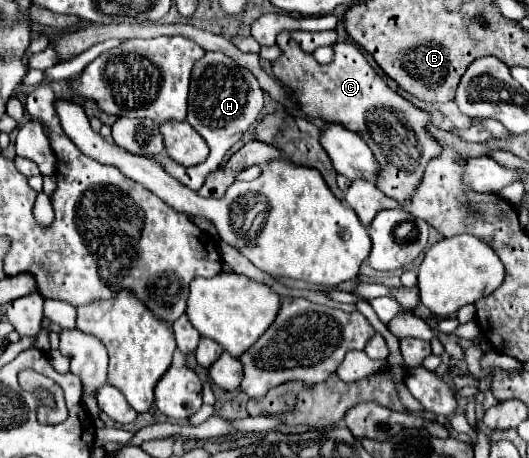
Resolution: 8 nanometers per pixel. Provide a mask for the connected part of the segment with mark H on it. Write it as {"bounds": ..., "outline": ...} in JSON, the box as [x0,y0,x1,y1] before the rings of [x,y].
{"bounds":[151,52,263,190],"outline":[[[205,52],[205,56],[193,64],[187,122],[191,126],[195,126],[195,130],[205,138],[207,146],[211,148],[209,158],[203,164],[197,164],[197,166],[191,166],[191,168],[169,164],[167,156],[163,156],[163,154],[161,156],[151,156],[151,158],[159,160],[169,170],[169,174],[179,178],[185,186],[189,186],[191,190],[199,190],[205,182],[205,176],[219,168],[227,150],[255,122],[261,108],[263,108],[263,90],[261,90],[257,78],[247,68],[241,68],[239,64],[235,64],[223,52]]]}

